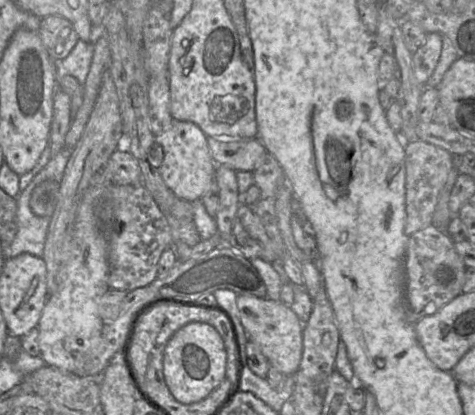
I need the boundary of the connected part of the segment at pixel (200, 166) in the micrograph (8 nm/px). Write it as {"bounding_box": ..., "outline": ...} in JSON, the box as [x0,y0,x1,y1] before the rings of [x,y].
{"bounding_box":[148,121,217,202],"outline":[[[175,121],[169,130],[155,136],[148,160],[180,199],[190,202],[200,200],[214,181],[217,164],[211,156],[207,140],[208,136],[201,128],[189,121]]]}

